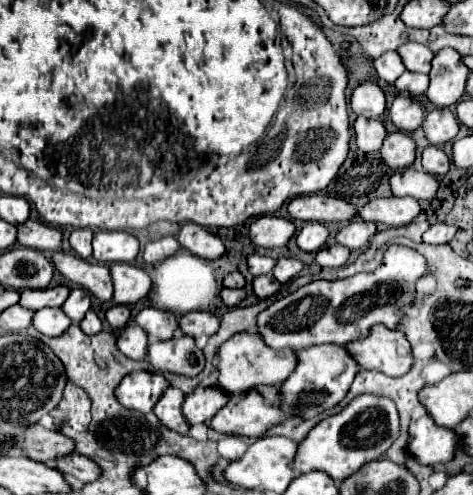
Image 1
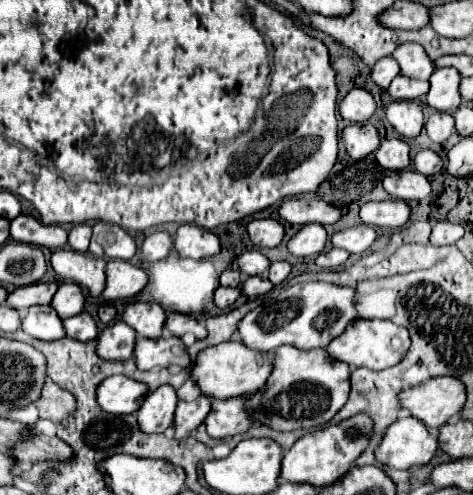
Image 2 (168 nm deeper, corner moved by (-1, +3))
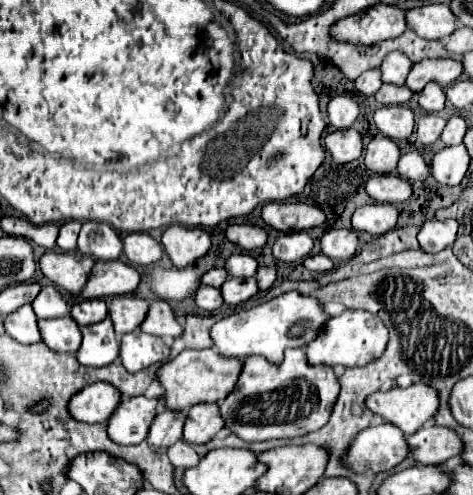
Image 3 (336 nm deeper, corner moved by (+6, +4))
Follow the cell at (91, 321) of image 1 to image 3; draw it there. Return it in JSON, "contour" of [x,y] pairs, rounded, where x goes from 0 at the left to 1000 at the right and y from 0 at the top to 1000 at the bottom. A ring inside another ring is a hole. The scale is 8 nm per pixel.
{"contour":[[[150,638],[116,646],[82,646],[91,691],[116,711],[163,711],[171,699],[171,663]]]}

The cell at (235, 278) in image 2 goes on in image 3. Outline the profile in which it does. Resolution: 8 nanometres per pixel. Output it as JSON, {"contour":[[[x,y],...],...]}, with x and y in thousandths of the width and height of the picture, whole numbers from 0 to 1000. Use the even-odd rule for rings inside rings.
{"contour":[[[446,541],[442,549],[433,549],[433,554],[429,554],[425,570],[429,570],[429,574],[438,574],[438,578],[467,582],[467,574],[476,570],[476,562],[480,562],[480,549],[476,549],[476,541]]]}

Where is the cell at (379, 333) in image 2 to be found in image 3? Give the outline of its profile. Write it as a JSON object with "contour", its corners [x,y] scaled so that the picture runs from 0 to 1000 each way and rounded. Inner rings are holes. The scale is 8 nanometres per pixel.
{"contour":[[[729,626],[721,638],[700,642],[679,675],[645,699],[649,727],[653,735],[687,735],[687,739],[729,739],[729,743],[751,743],[751,739],[772,739],[797,727],[822,691],[822,667],[814,663],[810,646],[772,630],[772,626]]]}

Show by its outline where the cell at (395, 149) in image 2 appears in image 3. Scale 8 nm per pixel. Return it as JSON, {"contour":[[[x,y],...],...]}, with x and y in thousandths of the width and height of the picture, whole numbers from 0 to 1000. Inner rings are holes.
{"contour":[[[793,275],[772,303],[772,335],[797,352],[822,352],[839,343],[844,315],[848,307],[831,283],[814,275]]]}

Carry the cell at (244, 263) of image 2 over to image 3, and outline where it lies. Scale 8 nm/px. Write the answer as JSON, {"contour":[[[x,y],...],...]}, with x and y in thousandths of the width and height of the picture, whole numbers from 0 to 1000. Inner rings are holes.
{"contour":[[[505,509],[505,513],[488,513],[476,529],[476,545],[484,549],[484,558],[501,558],[501,562],[526,562],[539,558],[543,549],[543,525],[531,513]]]}

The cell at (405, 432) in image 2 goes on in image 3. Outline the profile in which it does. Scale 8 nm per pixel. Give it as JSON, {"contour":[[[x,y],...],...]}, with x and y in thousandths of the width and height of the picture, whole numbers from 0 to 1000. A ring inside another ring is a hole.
{"contour":[[[810,853],[755,877],[729,921],[729,941],[759,958],[776,958],[780,949],[797,958],[835,945],[860,917],[856,877],[839,861]]]}

